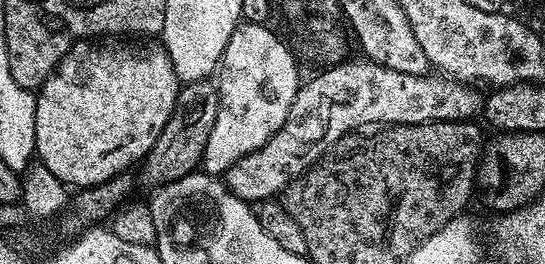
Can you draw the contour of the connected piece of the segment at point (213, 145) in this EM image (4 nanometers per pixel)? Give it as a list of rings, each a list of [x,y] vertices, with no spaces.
[[[242,20],[238,23],[228,39],[228,46],[225,47],[216,70],[218,105],[216,120],[202,156],[200,167],[204,173],[215,177],[223,176],[234,163],[262,147],[283,126],[300,88],[297,67],[299,68],[297,58],[273,28],[267,24],[252,24],[251,21]]]

